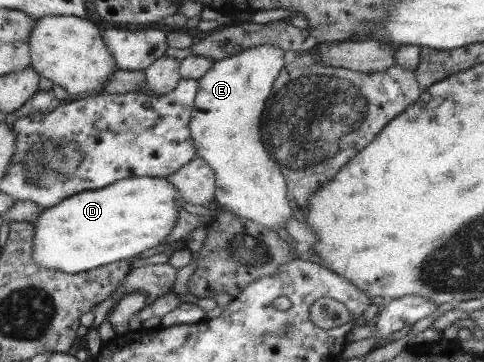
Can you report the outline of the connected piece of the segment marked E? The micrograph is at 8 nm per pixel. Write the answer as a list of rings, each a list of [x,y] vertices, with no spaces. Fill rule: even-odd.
[[[258,44],[227,59],[215,61],[210,71],[198,80],[198,91],[189,123],[197,149],[196,157],[204,159],[215,171],[215,201],[218,205],[239,217],[250,219],[272,230],[285,227],[286,221],[293,217],[293,211],[287,198],[284,174],[266,151],[262,143],[260,126],[275,79],[282,74],[285,65],[286,50],[272,44]]]

